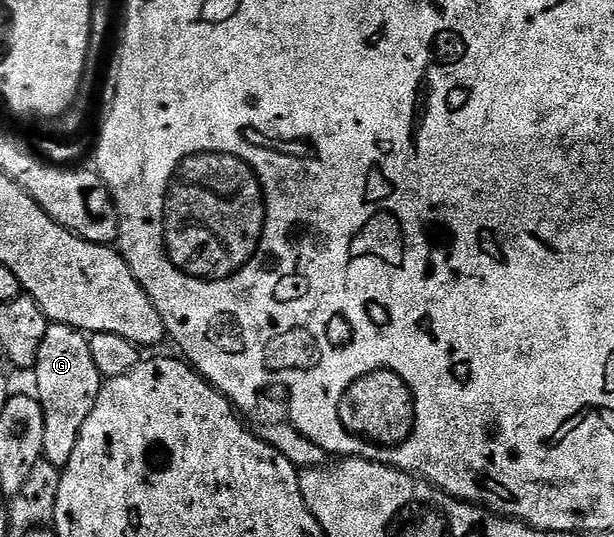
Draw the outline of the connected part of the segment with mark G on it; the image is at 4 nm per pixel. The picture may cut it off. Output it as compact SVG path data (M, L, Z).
M48 323L45 338L41 338L41 350L37 350L33 375L33 392L45 416L42 459L61 470L69 462L69 457L77 446L81 426L85 426L85 418L89 418L89 410L93 410L105 383L93 362L93 354L89 351L88 333L78 332L73 326Z

